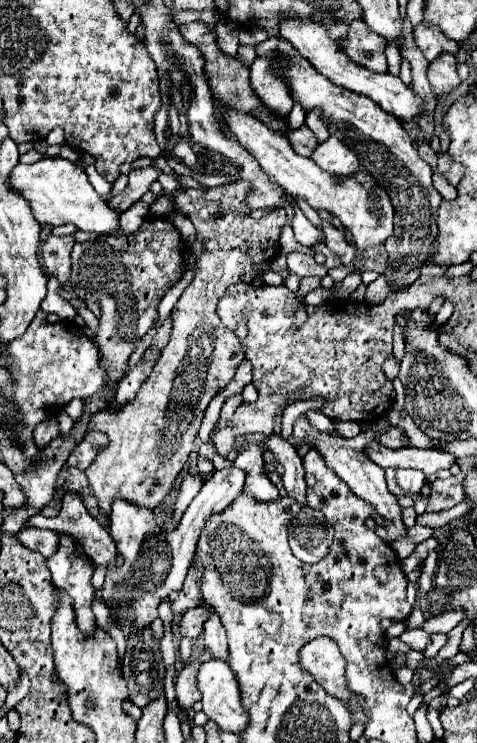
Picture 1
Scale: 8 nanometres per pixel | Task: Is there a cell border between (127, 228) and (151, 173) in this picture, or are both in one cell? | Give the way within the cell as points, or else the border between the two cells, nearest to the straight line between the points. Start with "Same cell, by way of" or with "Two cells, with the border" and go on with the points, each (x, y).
Two cells, with the border (121, 213), (128, 210), (132, 205), (139, 201), (140, 198), (144, 196), (144, 194), (147, 194), (149, 191)

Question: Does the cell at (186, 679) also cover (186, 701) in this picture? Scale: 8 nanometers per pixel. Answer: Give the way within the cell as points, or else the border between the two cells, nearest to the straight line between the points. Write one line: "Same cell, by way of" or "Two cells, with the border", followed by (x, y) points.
Same cell, by way of (184, 690)

